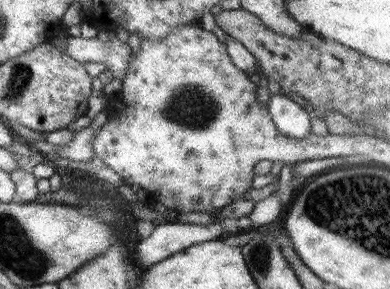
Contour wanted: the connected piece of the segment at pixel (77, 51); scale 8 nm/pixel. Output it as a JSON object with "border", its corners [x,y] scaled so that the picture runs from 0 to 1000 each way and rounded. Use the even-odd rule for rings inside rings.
{"border":[[[172,125],[169,159],[151,170],[164,190],[174,190],[195,215],[262,218],[290,266],[318,277],[318,256],[328,232],[336,194],[333,163],[326,149],[313,149],[300,131],[282,142],[256,142],[246,125],[233,135],[215,135],[208,125]]]}

